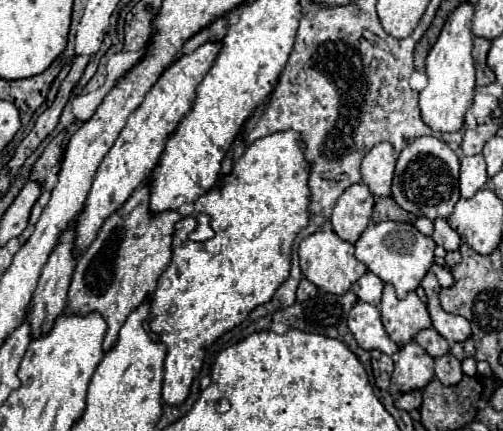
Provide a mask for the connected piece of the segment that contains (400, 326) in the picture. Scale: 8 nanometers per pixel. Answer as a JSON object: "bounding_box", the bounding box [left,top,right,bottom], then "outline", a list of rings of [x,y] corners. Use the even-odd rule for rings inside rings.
{"bounding_box":[379,283,431,347],"outline":[[[387,283],[383,289],[379,311],[381,311],[381,319],[387,335],[399,347],[409,343],[417,331],[431,327],[429,311],[425,303],[417,297],[417,293],[411,291],[407,293],[405,299],[397,299],[391,283]]]}

